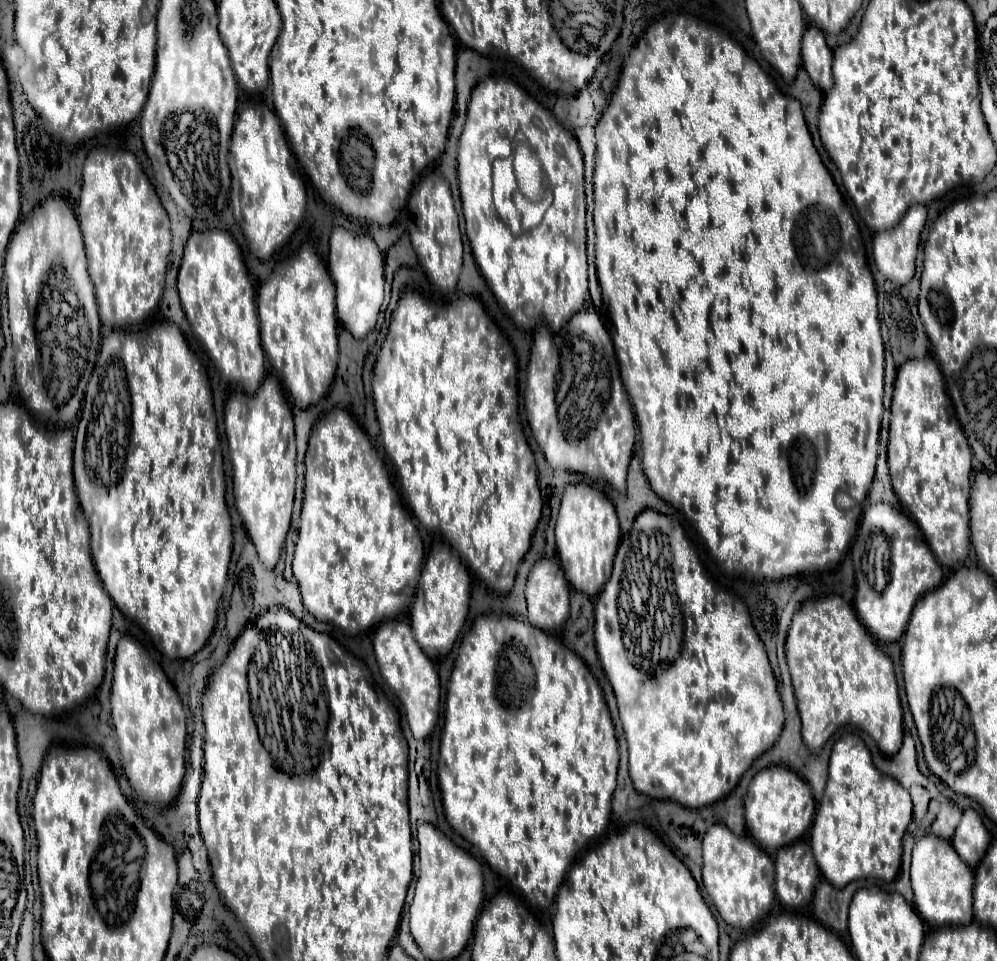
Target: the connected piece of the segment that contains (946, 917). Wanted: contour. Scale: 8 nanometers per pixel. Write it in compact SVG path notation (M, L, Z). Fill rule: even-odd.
M926 834L912 850L914 906L930 926L960 926L972 922L974 872L956 856L950 840Z

